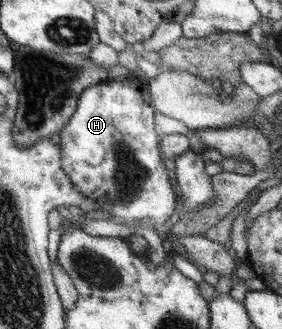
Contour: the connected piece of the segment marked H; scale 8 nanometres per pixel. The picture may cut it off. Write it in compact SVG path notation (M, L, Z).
M130 75L130 78L124 78L122 81L114 81L108 79L106 82L100 82L93 86L87 87L79 96L77 101L76 111L68 121L68 124L59 132L60 134L60 148L62 149L62 170L70 177L71 183L74 184L76 190L82 192L88 198L94 198L98 202L98 209L110 212L112 216L123 226L142 225L137 223L139 220L149 220L158 231L164 230L169 223L175 219L176 211L180 206L178 191L176 187L170 183L166 167L163 165L164 159L159 150L159 139L154 128L154 117L157 115L153 107L153 100L151 99L150 88L148 84L142 82L136 76Z

